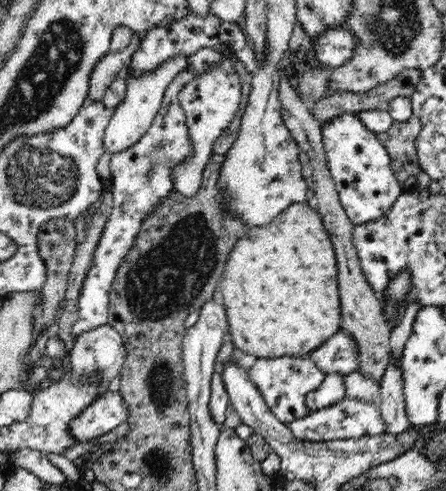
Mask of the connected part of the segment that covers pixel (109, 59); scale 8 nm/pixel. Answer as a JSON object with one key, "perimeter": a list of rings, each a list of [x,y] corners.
{"perimeter":[[[134,33],[131,44],[121,52],[108,52],[93,67],[87,98],[102,102],[110,84],[123,74],[131,55],[138,49],[138,36]]]}

